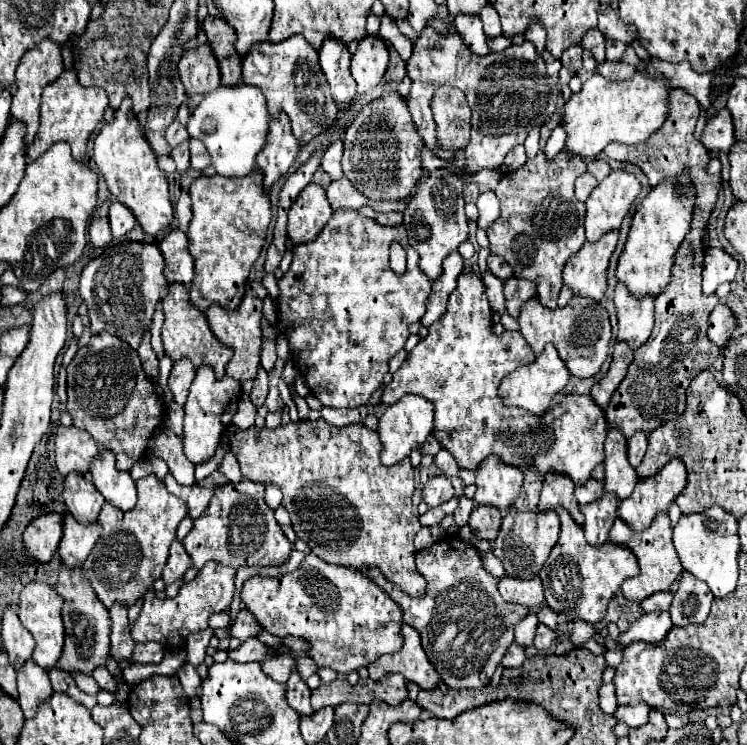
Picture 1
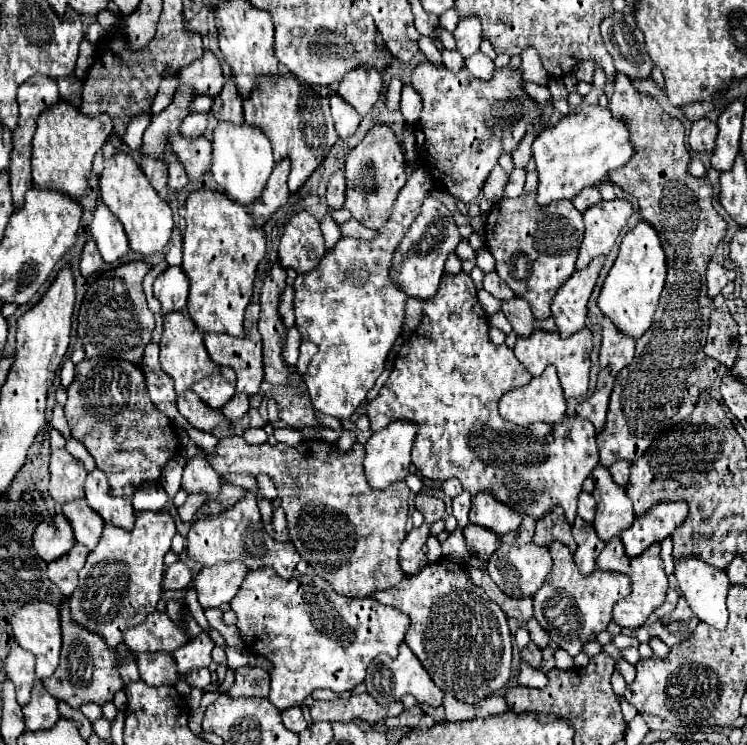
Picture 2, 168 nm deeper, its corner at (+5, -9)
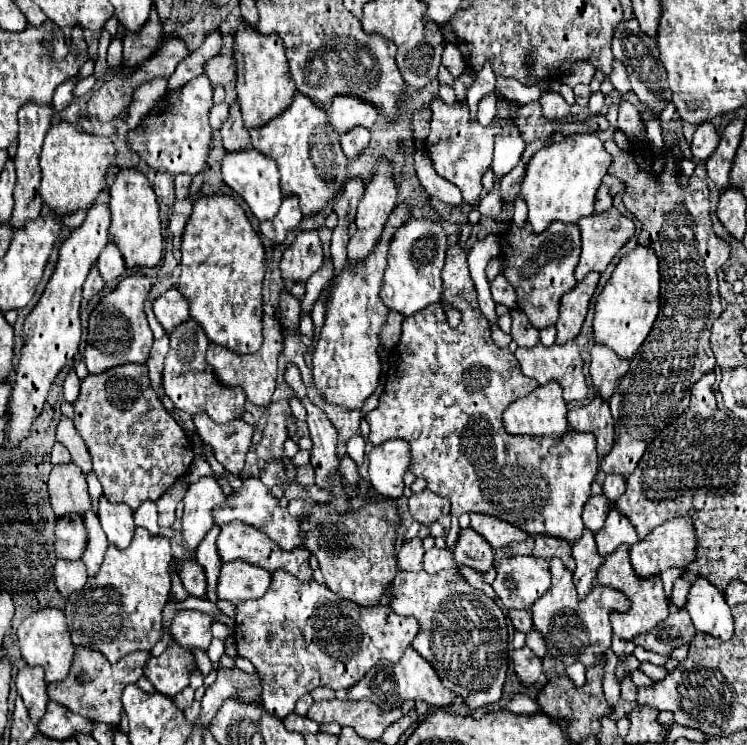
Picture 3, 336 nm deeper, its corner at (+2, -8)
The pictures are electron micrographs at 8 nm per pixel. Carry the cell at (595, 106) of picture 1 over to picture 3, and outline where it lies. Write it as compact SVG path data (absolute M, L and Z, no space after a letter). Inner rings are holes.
M574 134L536 152L518 192L528 206L526 222L532 224L532 230L544 232L552 222L576 224L580 218L590 216L594 212L594 194L606 176L610 160L596 134Z

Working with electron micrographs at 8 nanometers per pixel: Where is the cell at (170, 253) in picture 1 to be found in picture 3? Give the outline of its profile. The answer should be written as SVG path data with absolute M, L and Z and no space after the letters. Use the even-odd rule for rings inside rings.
M170 288L168 292L164 292L156 302L154 302L154 314L160 322L160 326L164 328L166 334L172 334L172 330L180 324L184 324L190 314L188 314L188 304L186 300L180 296L178 288Z

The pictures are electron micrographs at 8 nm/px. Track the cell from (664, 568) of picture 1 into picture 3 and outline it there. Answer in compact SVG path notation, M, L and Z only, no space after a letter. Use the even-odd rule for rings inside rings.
M618 548L618 552L614 552L606 558L604 566L598 570L596 584L620 590L630 600L630 608L628 608L626 616L612 616L610 618L612 632L622 640L634 640L638 634L646 634L658 622L668 618L668 602L666 602L666 596L662 590L660 576L652 576L650 580L638 580L634 576L634 570L630 564L630 548Z

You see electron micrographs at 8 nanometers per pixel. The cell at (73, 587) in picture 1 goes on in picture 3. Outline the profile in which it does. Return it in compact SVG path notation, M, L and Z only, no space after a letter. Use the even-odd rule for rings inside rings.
M76 648L70 676L62 682L48 684L48 696L52 702L66 706L70 712L86 716L92 722L104 722L110 728L118 728L124 714L120 700L122 690L144 676L144 666L148 660L150 652L132 652L130 656L124 656L118 664L110 664L100 652L90 652L90 648Z

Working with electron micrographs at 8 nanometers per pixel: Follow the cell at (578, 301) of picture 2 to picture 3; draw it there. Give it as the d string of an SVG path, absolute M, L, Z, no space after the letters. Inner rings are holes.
M590 274L586 280L578 282L574 290L570 290L566 296L562 296L560 302L560 320L556 322L556 344L566 344L568 340L574 340L582 328L582 322L588 312L590 298L598 286L600 276Z

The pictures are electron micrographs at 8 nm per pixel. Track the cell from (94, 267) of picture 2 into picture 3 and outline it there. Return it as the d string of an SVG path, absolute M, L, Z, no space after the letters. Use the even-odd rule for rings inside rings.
M94 266L86 284L84 284L84 300L90 302L94 296L98 296L104 290L104 280L98 276L98 268Z

